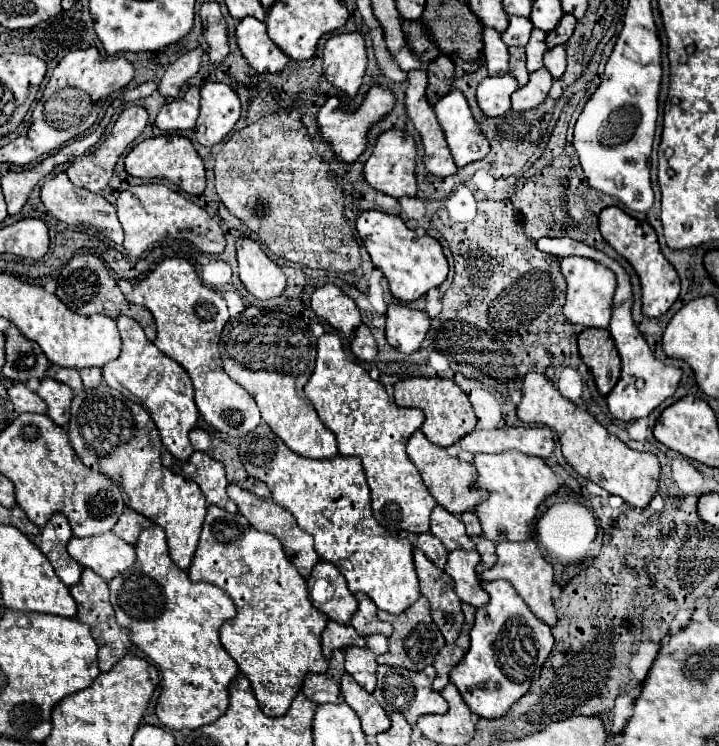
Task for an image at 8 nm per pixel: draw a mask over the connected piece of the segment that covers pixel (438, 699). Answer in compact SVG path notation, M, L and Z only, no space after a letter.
M379 666L377 668L377 686L375 686L375 700L381 704L381 708L391 714L391 712L401 712L405 720L415 726L419 716L425 714L445 714L447 704L439 692L431 690L431 682L435 678L435 668L427 666L423 672L413 672L407 668L395 668L395 666Z

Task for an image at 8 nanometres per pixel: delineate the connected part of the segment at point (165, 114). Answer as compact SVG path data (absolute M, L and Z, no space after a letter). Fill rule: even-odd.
M191 86L183 98L173 100L159 110L155 126L163 132L195 128L195 120L199 116L199 98L199 86Z

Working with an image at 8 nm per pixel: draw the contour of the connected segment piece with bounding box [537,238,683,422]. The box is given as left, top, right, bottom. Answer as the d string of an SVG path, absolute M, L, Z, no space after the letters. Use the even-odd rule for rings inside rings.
M541 238L537 240L537 248L547 252L547 254L553 254L557 258L565 258L565 256L585 256L585 258L591 258L595 262L601 262L603 266L611 268L617 276L617 292L615 292L615 298L613 298L613 318L611 318L611 324L609 324L609 332L615 340L615 346L619 350L619 356L621 356L621 378L617 382L617 386L607 394L607 404L609 404L609 412L619 418L619 420L637 420L637 418L645 418L649 416L665 398L673 396L679 382L681 382L681 368L679 366L669 366L669 364L663 364L661 360L655 358L655 354L649 350L647 346L647 340L643 338L643 334L639 332L639 328L635 326L635 320L631 316L631 306L633 306L633 288L631 288L631 280L625 272L625 268L609 258L607 254L579 242L579 240L573 240L573 238ZM641 378L645 382L645 386L641 390L635 388L635 380Z

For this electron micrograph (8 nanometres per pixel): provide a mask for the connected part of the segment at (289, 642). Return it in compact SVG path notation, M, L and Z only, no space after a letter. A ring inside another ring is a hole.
M209 506L203 522L203 532L187 574L193 582L211 582L223 588L233 598L237 614L231 620L223 622L219 630L221 644L237 662L243 676L251 682L253 694L263 708L263 714L287 714L293 698L301 690L307 672L327 672L327 660L321 652L321 632L327 626L327 616L311 604L307 582L287 560L281 542L273 534L255 530L245 516L229 514L219 506Z

